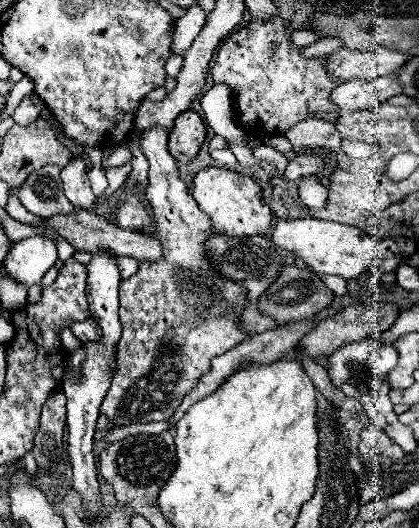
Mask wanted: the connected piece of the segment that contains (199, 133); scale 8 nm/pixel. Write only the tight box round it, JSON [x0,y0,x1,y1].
[169,111,205,163]

